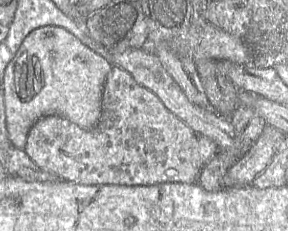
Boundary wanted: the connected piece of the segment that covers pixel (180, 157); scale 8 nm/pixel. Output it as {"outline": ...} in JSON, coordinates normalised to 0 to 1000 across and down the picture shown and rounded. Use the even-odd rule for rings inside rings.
{"outline":[[[389,286],[354,398],[351,502],[319,558],[288,558],[233,511],[167,498],[101,563],[87,662],[142,732],[205,775],[281,801],[524,805],[559,792],[688,792],[708,719],[681,580],[597,494],[521,390],[479,364],[451,316]]]}

